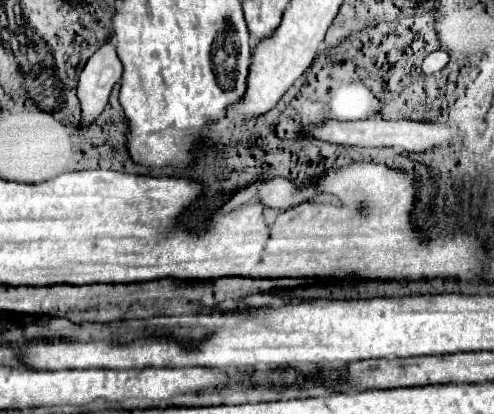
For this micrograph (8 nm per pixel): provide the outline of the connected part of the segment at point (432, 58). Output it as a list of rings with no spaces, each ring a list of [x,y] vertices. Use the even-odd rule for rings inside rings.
[[[433,51],[433,53],[429,53],[429,55],[425,57],[425,61],[423,61],[423,73],[425,73],[425,75],[431,75],[431,73],[435,73],[435,71],[441,71],[447,63],[449,63],[447,51]]]

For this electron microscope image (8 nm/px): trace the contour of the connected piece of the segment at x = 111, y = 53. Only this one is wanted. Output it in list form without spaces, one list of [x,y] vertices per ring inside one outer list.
[[[109,35],[103,45],[91,55],[79,77],[77,95],[81,101],[83,119],[81,125],[95,121],[107,105],[111,87],[121,79],[121,61],[115,53],[113,35]]]

